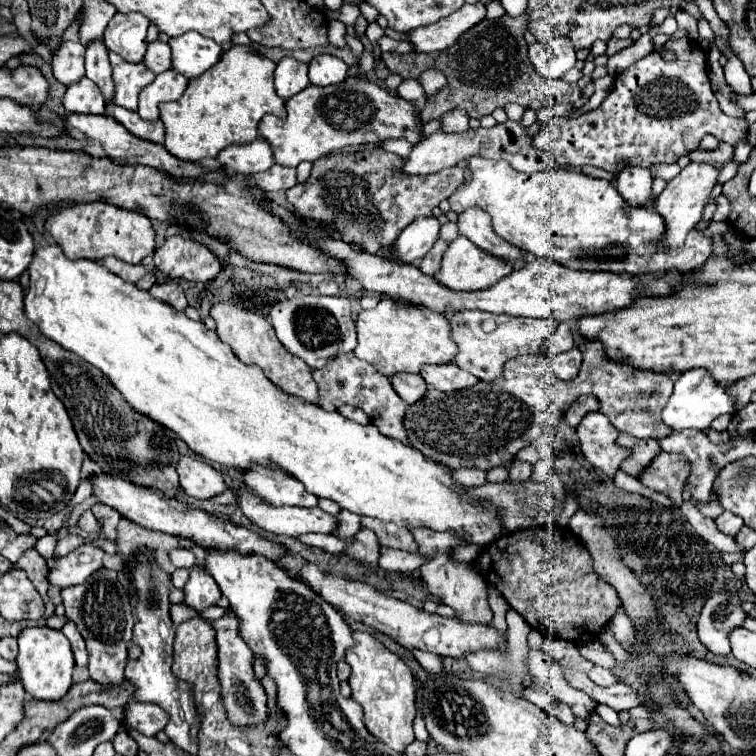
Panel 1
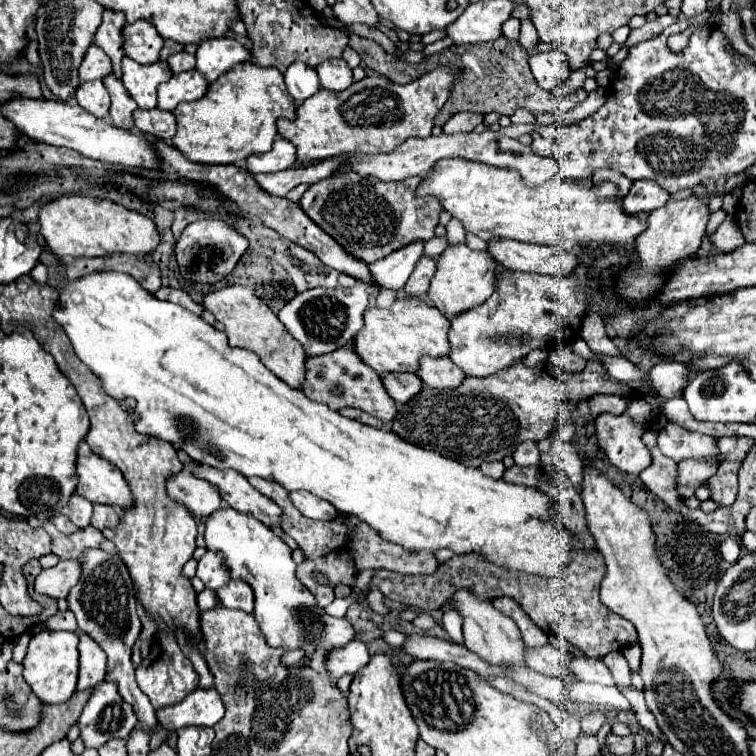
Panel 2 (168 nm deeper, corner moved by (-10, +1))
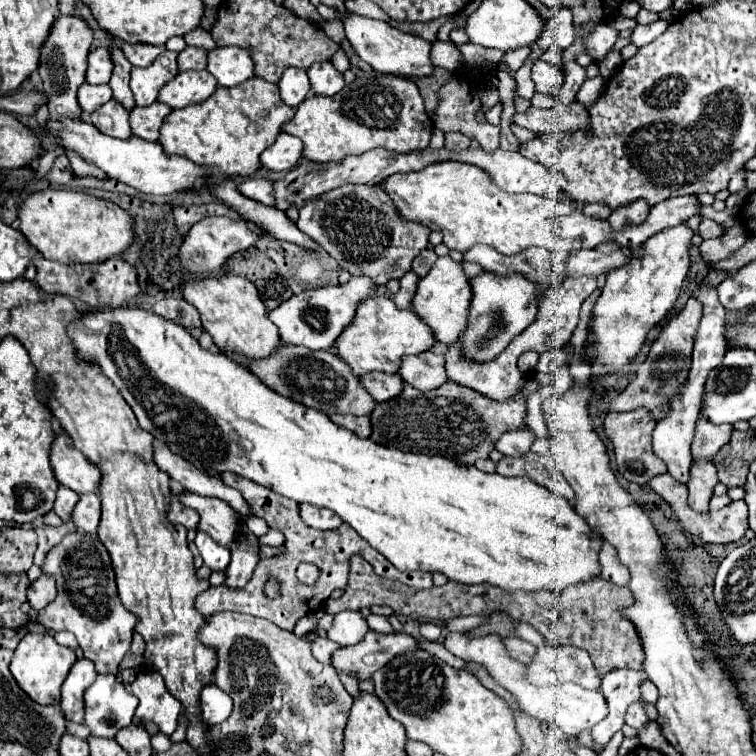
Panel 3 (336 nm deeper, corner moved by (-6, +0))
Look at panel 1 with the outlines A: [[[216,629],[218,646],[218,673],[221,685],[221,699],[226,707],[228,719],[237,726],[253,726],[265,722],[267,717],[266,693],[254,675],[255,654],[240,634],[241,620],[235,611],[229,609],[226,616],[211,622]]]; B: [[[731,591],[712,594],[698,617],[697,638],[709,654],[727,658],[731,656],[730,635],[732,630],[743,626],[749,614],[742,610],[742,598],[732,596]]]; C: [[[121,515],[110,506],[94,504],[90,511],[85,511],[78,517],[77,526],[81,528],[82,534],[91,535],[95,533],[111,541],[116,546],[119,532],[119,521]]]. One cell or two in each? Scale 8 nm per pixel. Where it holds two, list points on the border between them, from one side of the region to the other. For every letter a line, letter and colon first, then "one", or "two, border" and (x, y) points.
A: one
B: one
C: two, border (90, 510), (99, 526), (100, 535)

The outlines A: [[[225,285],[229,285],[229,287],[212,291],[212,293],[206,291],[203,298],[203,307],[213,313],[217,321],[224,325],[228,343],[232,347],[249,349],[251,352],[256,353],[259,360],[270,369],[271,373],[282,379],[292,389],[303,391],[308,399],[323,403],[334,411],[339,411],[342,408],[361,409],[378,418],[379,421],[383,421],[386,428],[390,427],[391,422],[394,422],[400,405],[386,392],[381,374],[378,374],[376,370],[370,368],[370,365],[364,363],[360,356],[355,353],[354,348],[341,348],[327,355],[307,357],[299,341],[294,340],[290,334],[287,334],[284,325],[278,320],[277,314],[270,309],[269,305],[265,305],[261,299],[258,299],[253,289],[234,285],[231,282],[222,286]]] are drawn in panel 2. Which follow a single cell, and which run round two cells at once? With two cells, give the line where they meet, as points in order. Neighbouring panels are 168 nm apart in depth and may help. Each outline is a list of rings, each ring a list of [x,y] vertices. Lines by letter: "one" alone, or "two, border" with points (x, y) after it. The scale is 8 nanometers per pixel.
A: two, border (307, 357), (305, 359), (305, 375), (301, 389)

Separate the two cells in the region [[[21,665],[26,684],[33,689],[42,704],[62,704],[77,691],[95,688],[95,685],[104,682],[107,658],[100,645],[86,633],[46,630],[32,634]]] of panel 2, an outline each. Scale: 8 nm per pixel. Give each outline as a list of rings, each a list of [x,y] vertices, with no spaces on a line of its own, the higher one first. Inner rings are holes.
[[[42,631],[32,634],[22,662],[23,677],[42,704],[66,703],[77,693],[79,675],[79,634],[72,631]]]
[[[86,633],[79,634],[79,675],[77,691],[103,683],[106,678],[107,658],[100,645]]]

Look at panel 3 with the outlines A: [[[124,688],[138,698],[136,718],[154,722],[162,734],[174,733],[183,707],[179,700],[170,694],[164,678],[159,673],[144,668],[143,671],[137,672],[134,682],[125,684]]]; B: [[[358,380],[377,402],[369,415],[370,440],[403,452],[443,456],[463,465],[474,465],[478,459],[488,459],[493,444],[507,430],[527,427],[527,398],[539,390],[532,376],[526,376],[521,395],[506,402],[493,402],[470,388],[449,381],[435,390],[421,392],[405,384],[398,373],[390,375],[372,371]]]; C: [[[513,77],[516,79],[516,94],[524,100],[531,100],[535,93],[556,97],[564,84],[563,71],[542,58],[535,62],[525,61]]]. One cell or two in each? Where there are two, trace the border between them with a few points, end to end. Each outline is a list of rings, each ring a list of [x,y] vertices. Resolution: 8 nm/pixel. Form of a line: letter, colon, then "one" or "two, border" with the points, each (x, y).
A: one
B: two, border (405, 384), (395, 396), (377, 403)
C: two, border (532, 62), (530, 78), (534, 84), (535, 92)

